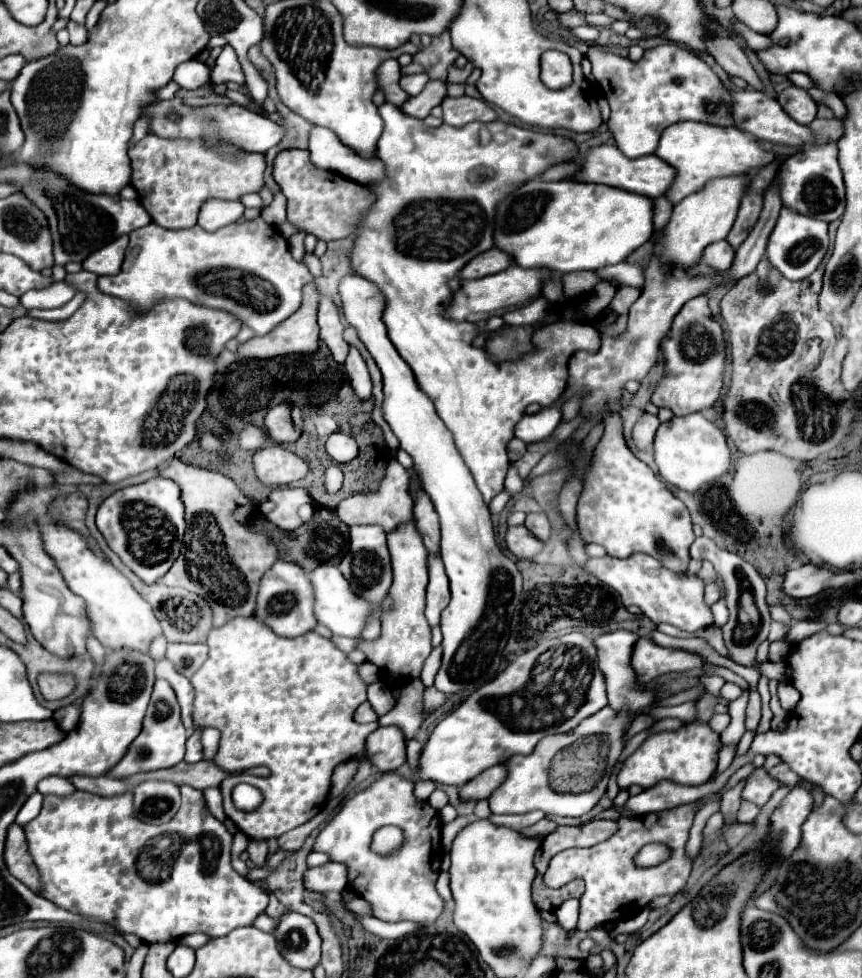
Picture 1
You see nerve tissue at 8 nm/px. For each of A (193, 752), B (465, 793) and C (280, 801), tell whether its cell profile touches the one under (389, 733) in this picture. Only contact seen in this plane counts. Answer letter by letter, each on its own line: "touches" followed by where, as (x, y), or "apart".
A: apart
B: apart
C: touches (366, 739)

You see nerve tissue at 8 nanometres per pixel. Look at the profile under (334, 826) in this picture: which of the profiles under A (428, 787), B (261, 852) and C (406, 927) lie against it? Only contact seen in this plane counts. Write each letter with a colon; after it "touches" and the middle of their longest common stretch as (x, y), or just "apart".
A: touches (415, 796)
B: apart
C: touches (398, 921)

